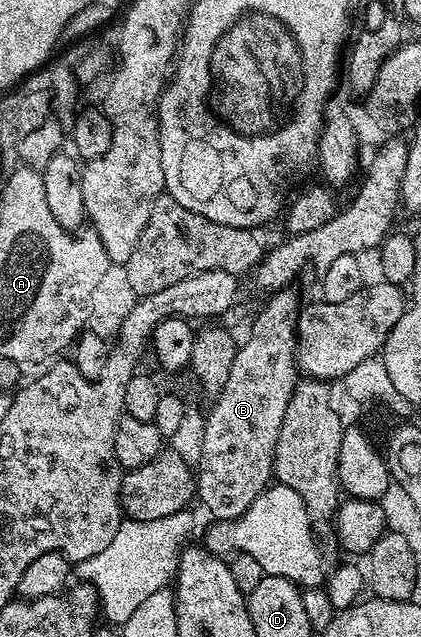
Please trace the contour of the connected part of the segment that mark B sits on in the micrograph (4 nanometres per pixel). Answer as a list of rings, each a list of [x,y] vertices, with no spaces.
[[[292,289],[274,291],[265,298],[268,300],[249,329],[248,340],[239,344],[234,365],[230,365],[230,377],[226,377],[226,385],[222,385],[219,395],[215,396],[213,403],[216,404],[212,412],[207,412],[205,436],[198,449],[200,471],[198,467],[194,475],[194,491],[198,499],[204,502],[205,509],[212,514],[213,520],[234,519],[244,514],[273,478],[272,457],[276,451],[276,441],[288,412],[292,391],[298,382],[297,323],[302,300],[294,292]]]

